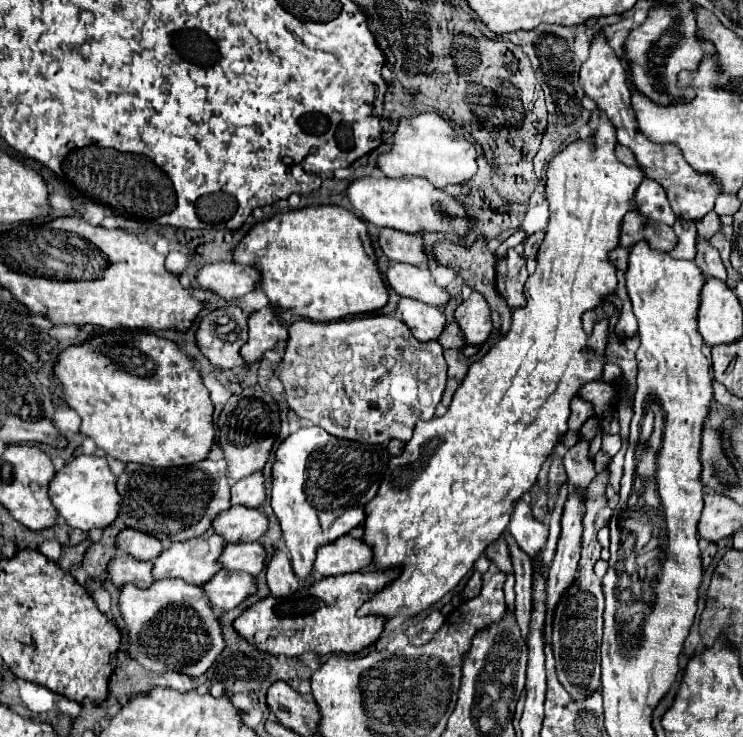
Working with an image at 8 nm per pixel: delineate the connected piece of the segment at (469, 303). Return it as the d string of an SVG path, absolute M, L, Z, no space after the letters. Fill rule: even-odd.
M472 292L470 298L466 298L454 312L456 324L460 326L464 334L464 342L468 346L482 344L488 334L492 332L492 320L490 320L490 308L482 294Z

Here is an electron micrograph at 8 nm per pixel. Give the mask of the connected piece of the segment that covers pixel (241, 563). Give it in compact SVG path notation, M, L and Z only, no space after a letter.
M260 542L248 544L226 544L224 552L220 554L220 564L224 570L230 572L248 572L256 576L264 568L266 552Z

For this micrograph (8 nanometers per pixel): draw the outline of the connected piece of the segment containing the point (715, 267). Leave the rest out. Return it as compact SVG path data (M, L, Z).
M700 240L696 244L696 266L704 272L704 276L714 276L726 280L726 266L720 258L720 252L710 244L710 240Z

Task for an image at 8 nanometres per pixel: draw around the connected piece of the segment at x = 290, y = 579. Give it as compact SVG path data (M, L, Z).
M274 550L274 556L268 562L266 568L266 580L268 588L274 596L288 596L298 590L298 578L292 572L292 564L288 558L288 552L278 552Z

